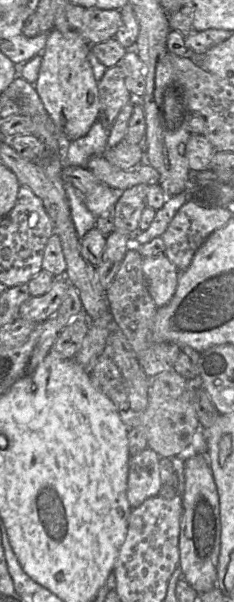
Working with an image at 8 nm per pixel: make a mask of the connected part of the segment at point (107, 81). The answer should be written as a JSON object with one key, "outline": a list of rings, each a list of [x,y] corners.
{"outline":[[[119,65],[107,68],[97,86],[98,120],[109,130],[122,107],[132,100],[132,95],[125,85],[124,73]]]}

